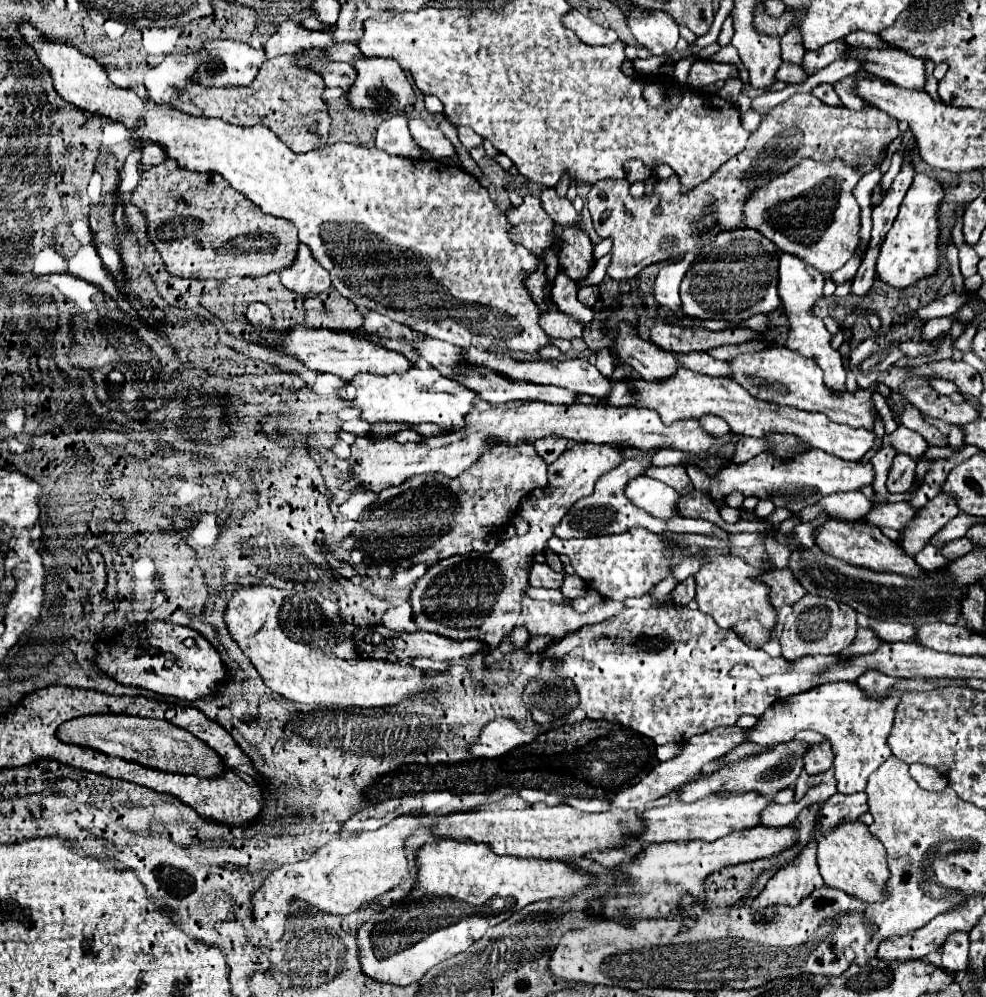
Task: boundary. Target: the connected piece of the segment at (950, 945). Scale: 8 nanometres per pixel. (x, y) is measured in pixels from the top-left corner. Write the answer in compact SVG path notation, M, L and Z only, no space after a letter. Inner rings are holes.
M950 933L950 937L944 941L940 949L942 965L946 969L952 969L958 973L958 979L964 977L966 973L966 957L968 957L968 933Z

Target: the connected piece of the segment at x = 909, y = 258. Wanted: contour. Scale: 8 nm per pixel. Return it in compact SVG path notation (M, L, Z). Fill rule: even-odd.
M916 173L914 183L910 185L898 217L894 219L892 229L886 233L880 253L876 259L876 277L896 289L912 287L916 281L936 275L940 267L940 255L938 255L938 235L940 235L940 223L938 223L938 209L944 201L944 189L938 177Z

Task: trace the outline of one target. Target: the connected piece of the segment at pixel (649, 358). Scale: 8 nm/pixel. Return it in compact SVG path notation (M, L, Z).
M628 323L618 325L618 339L612 349L618 353L618 359L630 365L644 381L664 381L678 369L674 353L664 353L658 345L642 341L636 335L636 327Z

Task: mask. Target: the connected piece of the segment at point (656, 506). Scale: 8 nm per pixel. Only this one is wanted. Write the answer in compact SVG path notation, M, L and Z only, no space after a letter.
M638 475L628 481L626 497L630 501L634 501L634 505L638 505L640 509L644 509L650 515L660 517L660 519L674 517L676 515L674 507L680 499L680 495L666 483L644 477L644 475Z

